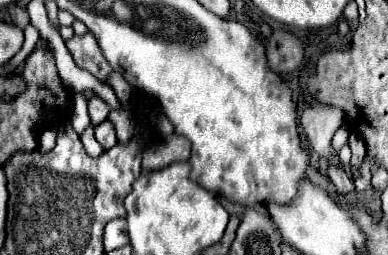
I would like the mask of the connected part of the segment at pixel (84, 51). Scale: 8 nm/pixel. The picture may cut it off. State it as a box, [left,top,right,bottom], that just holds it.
[66,31,112,81]

